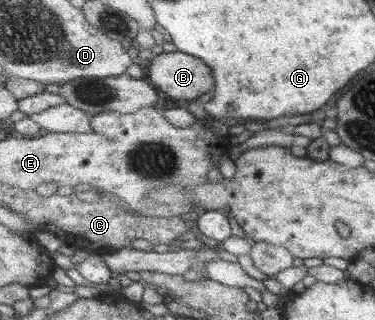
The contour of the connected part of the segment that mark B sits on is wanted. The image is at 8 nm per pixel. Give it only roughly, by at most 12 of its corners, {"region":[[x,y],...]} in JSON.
{"region":[[178,50],[146,78],[172,98],[215,90],[212,68]]}

